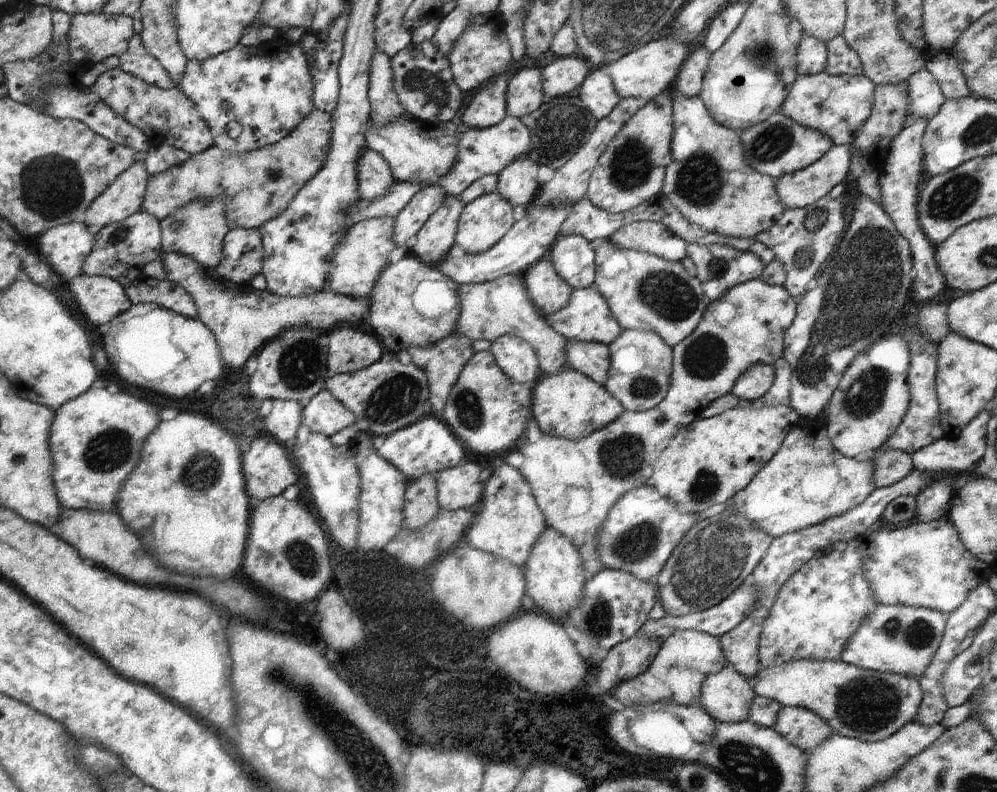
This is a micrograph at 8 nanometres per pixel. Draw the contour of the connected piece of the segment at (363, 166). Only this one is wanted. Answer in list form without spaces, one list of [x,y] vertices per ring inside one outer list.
[[[369,148],[362,150],[358,158],[358,192],[366,200],[376,200],[396,182],[392,170],[378,152]]]

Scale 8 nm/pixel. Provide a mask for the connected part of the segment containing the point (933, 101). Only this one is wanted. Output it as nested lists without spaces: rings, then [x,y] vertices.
[[[925,68],[906,81],[906,98],[908,98],[907,124],[915,120],[932,120],[946,102],[938,81]]]

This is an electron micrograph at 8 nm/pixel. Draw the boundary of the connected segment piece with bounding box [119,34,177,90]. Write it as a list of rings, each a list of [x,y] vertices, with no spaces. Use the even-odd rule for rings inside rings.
[[[134,34],[128,43],[128,50],[119,56],[119,67],[133,74],[148,84],[168,90],[177,88],[170,74],[162,68],[162,64],[142,46],[141,38]]]

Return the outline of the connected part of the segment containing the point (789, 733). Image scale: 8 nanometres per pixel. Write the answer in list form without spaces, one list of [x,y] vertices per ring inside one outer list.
[[[782,706],[773,729],[804,753],[820,746],[833,733],[821,716],[802,707]]]

